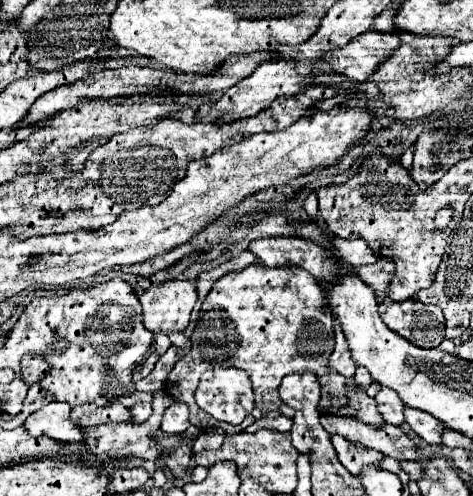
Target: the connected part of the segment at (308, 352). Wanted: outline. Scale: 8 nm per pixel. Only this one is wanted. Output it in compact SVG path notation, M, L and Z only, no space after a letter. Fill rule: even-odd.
M250 265L240 273L224 275L204 299L190 339L192 351L174 365L164 389L174 401L188 405L190 423L198 429L222 427L222 423L206 411L196 409L194 401L198 379L210 367L236 367L246 371L254 385L256 407L262 413L280 411L286 417L292 417L294 409L280 401L278 387L290 373L314 373L320 377L322 387L322 415L354 417L378 429L386 425L378 413L376 401L366 397L364 391L358 391L352 377L342 377L328 367L328 359L334 351L334 319L320 283L304 269Z

